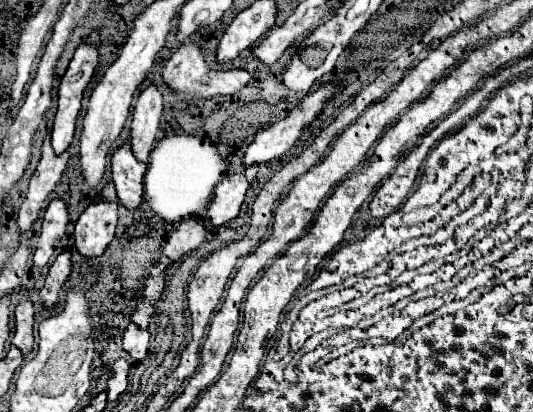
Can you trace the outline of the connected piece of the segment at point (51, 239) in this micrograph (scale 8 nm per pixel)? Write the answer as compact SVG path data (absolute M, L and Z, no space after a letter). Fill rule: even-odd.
M53 200L49 204L49 208L45 210L43 214L43 224L41 224L41 234L39 234L39 242L37 242L37 248L35 248L35 254L33 254L33 266L37 268L43 268L51 254L55 252L55 246L57 242L61 240L61 236L65 234L65 228L69 224L69 218L67 218L67 206L63 200Z

